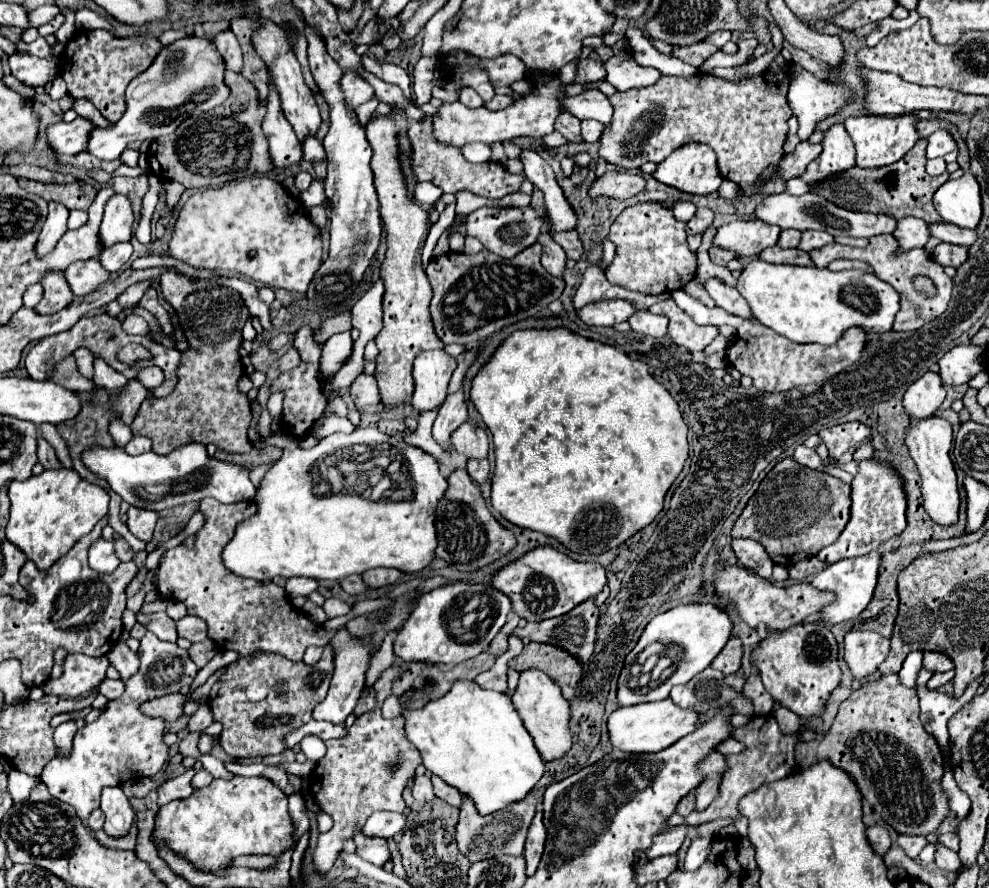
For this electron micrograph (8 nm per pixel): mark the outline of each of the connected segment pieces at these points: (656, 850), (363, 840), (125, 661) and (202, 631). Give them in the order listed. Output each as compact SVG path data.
M668 827L668 830L655 836L652 846L645 851L648 859L652 860L660 856L675 854L686 837L686 835L678 833L682 832L675 827Z
M358 828L354 834L356 836L352 840L356 844L356 854L376 866L384 866L384 862L390 858L390 850L388 850L386 840L378 838L378 836L366 836L362 832L362 828Z
M118 642L110 652L108 652L108 660L110 664L120 672L120 678L126 682L128 678L132 678L140 666L138 656L134 652L130 652L130 648L124 642Z
M184 616L178 620L178 636L188 638L190 642L202 642L206 640L206 622L196 616Z

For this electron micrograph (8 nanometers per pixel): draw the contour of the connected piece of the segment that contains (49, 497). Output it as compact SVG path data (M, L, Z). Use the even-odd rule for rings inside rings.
M58 468L58 470L44 470L40 476L30 476L24 482L12 482L8 488L10 496L10 520L6 526L6 536L12 544L20 546L20 550L40 568L50 568L60 556L64 556L82 536L86 536L94 524L108 512L108 492L88 480L84 480L72 468Z

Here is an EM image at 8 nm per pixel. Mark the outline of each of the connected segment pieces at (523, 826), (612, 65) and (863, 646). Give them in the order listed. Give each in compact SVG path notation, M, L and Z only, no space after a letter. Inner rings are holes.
M462 796L460 804L460 822L456 826L456 842L458 850L470 858L470 862L480 862L492 856L508 854L508 856L522 856L524 854L524 842L526 832L530 826L530 820L536 812L536 798L526 798L520 802L512 802L500 812L492 812L488 816L482 816L472 800L468 796Z
M630 54L622 56L612 56L606 62L606 80L616 88L616 90L630 90L630 88L642 88L652 86L662 74L656 72L654 68L640 66L636 60L632 60Z
M852 630L844 638L844 660L854 680L864 680L866 676L874 674L886 660L888 650L890 640L876 632Z

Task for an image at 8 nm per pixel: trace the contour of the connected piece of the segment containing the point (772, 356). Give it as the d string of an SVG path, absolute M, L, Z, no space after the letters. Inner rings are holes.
M674 290L672 298L676 304L680 304L690 316L698 320L698 324L728 324L736 328L736 342L728 346L726 358L728 364L734 366L742 376L750 376L754 380L754 388L760 392L788 392L796 386L806 384L822 384L830 380L832 376L840 374L842 370L856 364L866 348L866 332L862 328L850 328L842 334L842 338L836 344L822 346L822 344L796 344L790 340L784 340L764 324L760 324L756 318L740 318L724 308L706 308L696 298L690 298L684 290Z

